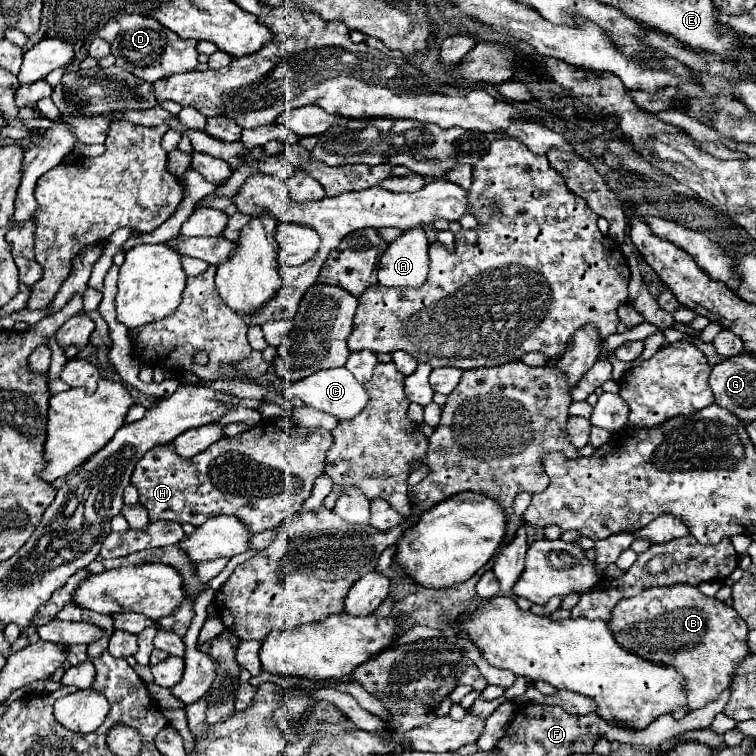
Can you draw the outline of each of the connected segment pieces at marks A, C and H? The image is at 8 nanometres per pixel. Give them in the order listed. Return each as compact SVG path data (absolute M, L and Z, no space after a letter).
M412 228L394 240L378 266L378 284L386 288L420 288L428 276L428 240L422 228Z
M346 368L322 370L322 372L316 372L312 376L300 380L300 382L290 382L288 388L284 390L284 396L286 398L300 398L306 406L328 412L328 414L336 416L338 420L348 420L348 418L356 416L360 410L364 410L364 406L370 400L364 386Z
M288 416L272 424L260 424L256 428L250 428L238 438L222 438L216 444L212 444L208 450L194 456L192 460L184 460L182 456L176 456L172 444L162 444L160 448L152 448L152 452L146 452L136 464L136 470L132 474L132 484L140 494L140 504L148 510L150 522L172 520L178 524L190 522L194 526L200 526L212 516L234 514L240 516L246 524L254 526L256 532L264 532L280 524L286 516L294 514L302 506L302 502L310 496L314 480L324 472L324 458L330 446L332 446L332 434L328 430L318 430L312 434L304 432Z

